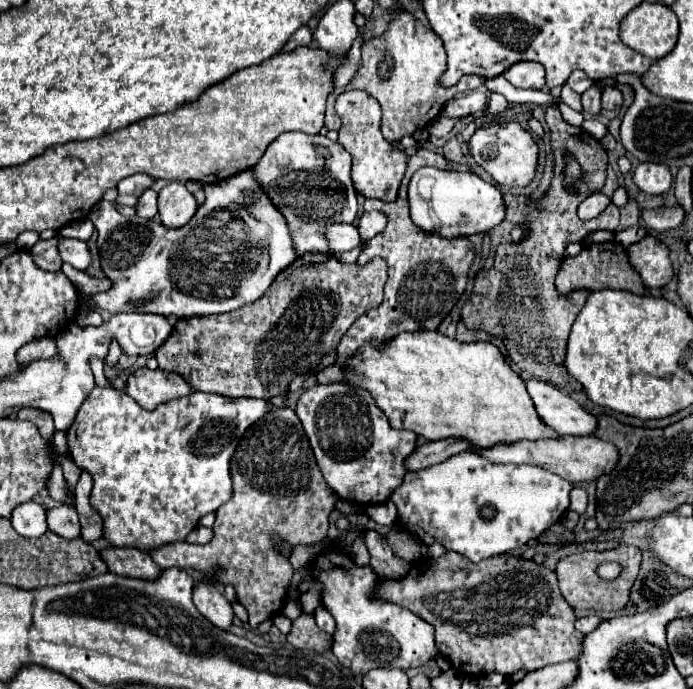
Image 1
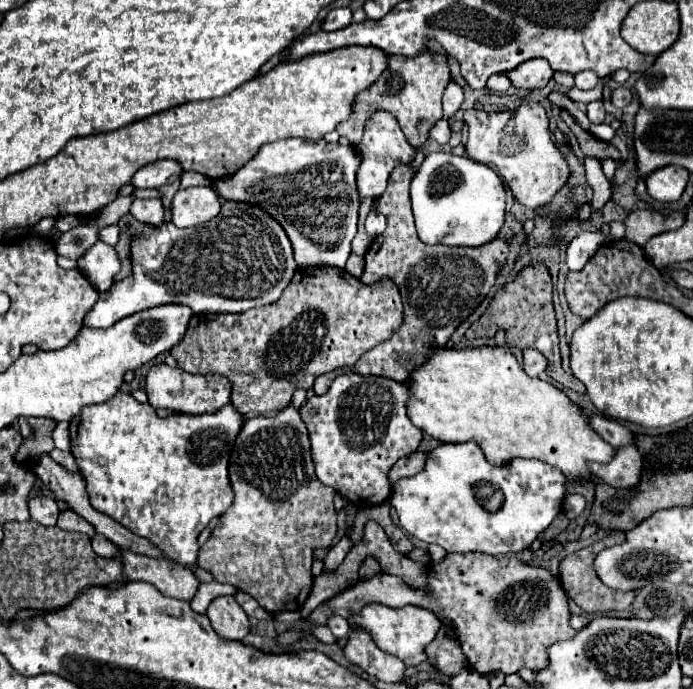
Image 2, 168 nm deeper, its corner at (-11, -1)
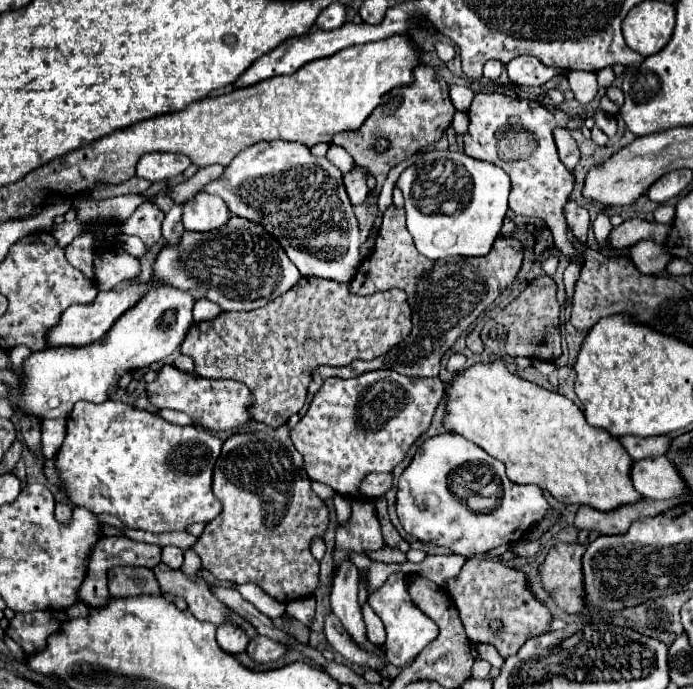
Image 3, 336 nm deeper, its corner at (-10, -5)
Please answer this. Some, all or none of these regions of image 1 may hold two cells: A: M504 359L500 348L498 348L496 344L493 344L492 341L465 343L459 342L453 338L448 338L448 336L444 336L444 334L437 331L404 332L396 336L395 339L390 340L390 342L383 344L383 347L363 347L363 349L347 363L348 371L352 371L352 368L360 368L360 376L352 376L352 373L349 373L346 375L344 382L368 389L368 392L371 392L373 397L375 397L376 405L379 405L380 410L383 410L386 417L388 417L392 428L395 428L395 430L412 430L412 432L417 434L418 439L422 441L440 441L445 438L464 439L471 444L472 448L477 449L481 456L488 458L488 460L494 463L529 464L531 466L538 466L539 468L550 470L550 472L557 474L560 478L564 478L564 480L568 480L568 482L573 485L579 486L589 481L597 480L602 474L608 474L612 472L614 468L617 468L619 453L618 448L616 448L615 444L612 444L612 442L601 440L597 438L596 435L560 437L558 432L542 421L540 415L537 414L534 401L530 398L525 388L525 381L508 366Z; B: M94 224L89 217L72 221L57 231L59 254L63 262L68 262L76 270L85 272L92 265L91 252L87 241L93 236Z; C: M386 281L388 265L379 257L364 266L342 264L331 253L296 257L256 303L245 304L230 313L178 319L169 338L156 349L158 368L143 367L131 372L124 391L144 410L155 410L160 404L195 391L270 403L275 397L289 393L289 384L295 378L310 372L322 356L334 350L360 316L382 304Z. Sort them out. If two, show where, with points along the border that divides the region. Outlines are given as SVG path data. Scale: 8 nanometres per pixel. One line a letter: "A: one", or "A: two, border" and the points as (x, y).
A: two, border (559, 437), (546, 437), (535, 440), (522, 439), (519, 442), (501, 443), (479, 451)
B: two, border (57, 236), (72, 237), (86, 242)
C: two, border (158, 367), (169, 371), (176, 371), (195, 390)

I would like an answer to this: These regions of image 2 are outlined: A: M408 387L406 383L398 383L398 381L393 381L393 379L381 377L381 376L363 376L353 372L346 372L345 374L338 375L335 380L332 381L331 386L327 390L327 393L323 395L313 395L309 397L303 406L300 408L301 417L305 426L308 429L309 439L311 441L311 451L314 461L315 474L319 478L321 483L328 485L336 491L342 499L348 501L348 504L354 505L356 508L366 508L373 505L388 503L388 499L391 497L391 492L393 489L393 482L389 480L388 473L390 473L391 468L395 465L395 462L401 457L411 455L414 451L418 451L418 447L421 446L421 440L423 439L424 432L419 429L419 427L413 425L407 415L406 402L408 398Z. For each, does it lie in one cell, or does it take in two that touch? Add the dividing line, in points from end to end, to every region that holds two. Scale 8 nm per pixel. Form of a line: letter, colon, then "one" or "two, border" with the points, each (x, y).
A: one

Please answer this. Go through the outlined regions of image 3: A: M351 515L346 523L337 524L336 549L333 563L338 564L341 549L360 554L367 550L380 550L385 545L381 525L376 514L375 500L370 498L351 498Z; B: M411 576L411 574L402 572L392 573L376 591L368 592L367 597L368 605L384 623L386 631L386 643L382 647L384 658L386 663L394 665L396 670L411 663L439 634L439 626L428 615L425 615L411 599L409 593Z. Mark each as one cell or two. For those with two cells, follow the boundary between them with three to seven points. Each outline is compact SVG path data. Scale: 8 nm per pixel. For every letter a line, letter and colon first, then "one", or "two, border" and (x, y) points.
A: one
B: one

